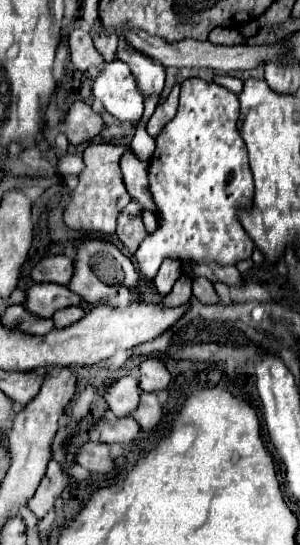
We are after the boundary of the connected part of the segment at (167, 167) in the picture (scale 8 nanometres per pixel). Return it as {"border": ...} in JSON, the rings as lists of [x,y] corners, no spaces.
{"border":[[[197,77],[183,81],[179,109],[175,117],[163,127],[161,135],[155,139],[157,147],[149,161],[149,191],[157,205],[161,223],[153,233],[145,237],[145,241],[135,253],[139,269],[147,279],[153,279],[157,275],[165,259],[177,259],[183,265],[217,263],[225,267],[237,265],[239,261],[249,259],[253,255],[255,247],[239,221],[239,213],[241,209],[249,211],[249,207],[253,207],[255,185],[249,169],[247,147],[237,131],[237,121],[239,97],[233,91],[213,81],[203,81]]]}

